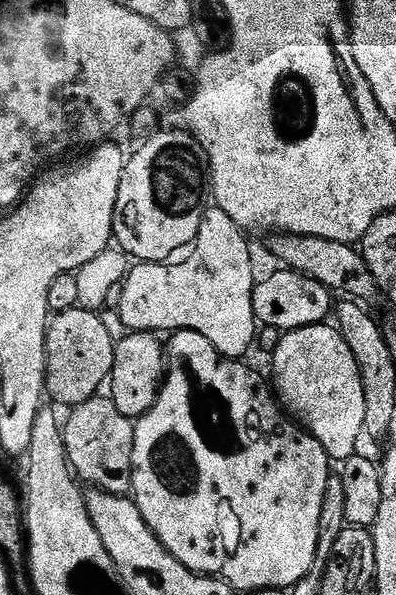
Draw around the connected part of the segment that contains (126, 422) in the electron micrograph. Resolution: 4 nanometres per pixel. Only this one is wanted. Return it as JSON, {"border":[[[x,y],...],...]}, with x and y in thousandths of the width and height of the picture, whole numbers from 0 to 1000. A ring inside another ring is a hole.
{"border":[[[253,662],[212,679],[187,681],[182,696],[157,714],[169,771],[202,808],[222,807],[232,822],[293,830],[331,827],[331,790],[336,787],[336,743],[341,713],[333,701],[306,696],[295,682],[268,664]]]}

